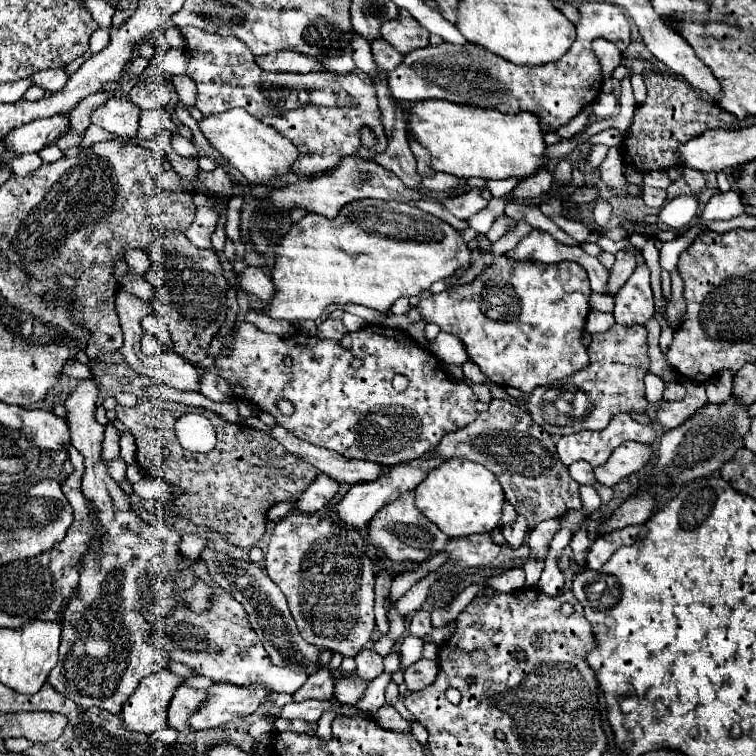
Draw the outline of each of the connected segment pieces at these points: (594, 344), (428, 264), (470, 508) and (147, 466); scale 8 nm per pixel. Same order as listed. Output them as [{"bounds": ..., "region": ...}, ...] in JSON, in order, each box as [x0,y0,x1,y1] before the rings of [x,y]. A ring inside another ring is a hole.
[{"bounds":[523,325,649,435],"region":[[[613,325],[605,333],[593,335],[589,343],[589,357],[591,363],[587,369],[567,377],[563,381],[555,381],[543,387],[537,387],[531,395],[523,395],[523,401],[531,413],[531,417],[545,427],[549,435],[571,435],[581,429],[605,429],[611,417],[617,413],[637,411],[645,413],[647,399],[643,377],[649,371],[649,357],[647,357],[647,343],[645,343],[645,327],[623,327]]]},{"bounds":[265,199,469,323],"region":[[[361,199],[341,207],[335,219],[325,219],[315,213],[307,213],[299,223],[295,223],[285,235],[273,245],[275,265],[271,271],[271,281],[275,285],[275,295],[267,301],[265,313],[271,319],[285,319],[289,323],[301,319],[319,319],[325,305],[347,305],[357,303],[377,311],[387,311],[399,297],[419,295],[429,289],[435,281],[449,277],[455,269],[469,265],[469,247],[461,233],[435,215],[423,213],[417,207],[397,201],[377,201]]]},{"bounds":[415,459,505,537],"region":[[[447,459],[439,465],[419,487],[415,487],[417,509],[431,519],[449,537],[467,537],[473,533],[489,533],[501,521],[501,509],[505,503],[503,489],[495,475],[483,465],[467,459]]]},{"bounds":[115,401,319,547],"region":[[[157,401],[149,407],[143,403],[137,403],[135,407],[115,407],[117,419],[135,435],[135,445],[137,445],[137,453],[135,453],[135,463],[139,465],[141,473],[145,477],[151,479],[163,479],[167,483],[171,483],[173,487],[179,487],[183,491],[183,495],[175,495],[175,499],[169,497],[169,501],[165,503],[165,507],[183,521],[191,521],[195,525],[201,527],[209,527],[213,531],[219,531],[221,535],[225,535],[225,541],[237,547],[253,547],[261,541],[263,533],[265,533],[265,523],[267,523],[267,511],[281,503],[281,501],[293,501],[299,497],[299,493],[303,493],[307,489],[307,485],[311,485],[311,481],[317,477],[319,471],[315,471],[315,467],[311,467],[311,463],[305,463],[291,455],[289,451],[285,451],[285,447],[281,447],[271,435],[267,435],[265,431],[259,429],[251,429],[247,425],[237,425],[237,423],[227,423],[223,421],[219,415],[207,411],[201,407],[193,407],[188,405],[179,405],[173,403],[175,409],[165,409],[159,407]],[[194,412],[203,413],[207,419],[211,419],[211,423],[215,425],[215,433],[217,433],[217,445],[215,449],[211,449],[209,453],[191,453],[187,449],[183,449],[177,441],[177,435],[173,431],[173,425],[177,421],[179,415],[183,413]]]}]

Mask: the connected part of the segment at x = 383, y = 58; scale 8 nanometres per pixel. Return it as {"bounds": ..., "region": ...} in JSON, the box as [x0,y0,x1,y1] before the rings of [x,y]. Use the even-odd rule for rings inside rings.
{"bounds":[371,39,403,71],"region":[[[375,39],[375,43],[371,43],[371,51],[373,51],[373,57],[375,57],[375,63],[381,67],[381,69],[385,69],[385,71],[391,71],[391,69],[395,69],[399,63],[401,63],[401,59],[403,59],[403,55],[399,53],[399,51],[395,51],[385,39]]]}

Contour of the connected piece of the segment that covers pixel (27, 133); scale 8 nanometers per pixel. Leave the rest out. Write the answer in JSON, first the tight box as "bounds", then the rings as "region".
{"bounds":[5,115,69,153],"region":[[[55,115],[47,119],[37,119],[31,123],[25,123],[23,127],[11,131],[5,137],[5,145],[13,153],[37,153],[49,143],[55,143],[59,135],[65,135],[69,131],[69,117],[67,115]]]}

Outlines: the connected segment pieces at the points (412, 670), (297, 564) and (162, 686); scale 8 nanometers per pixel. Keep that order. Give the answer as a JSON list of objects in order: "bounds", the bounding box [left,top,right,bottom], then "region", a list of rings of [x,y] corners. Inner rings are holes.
[{"bounds":[405,659,439,691],"region":[[[419,659],[405,669],[405,685],[409,691],[419,691],[435,681],[439,663],[435,659]]]},{"bounds":[265,513,375,657],"region":[[[289,513],[273,529],[265,569],[287,597],[291,615],[307,643],[355,657],[371,639],[375,627],[375,571],[359,531],[331,519],[321,519],[319,515]]]},{"bounds":[121,669,181,735],"region":[[[161,669],[145,677],[137,691],[127,699],[121,711],[121,723],[127,731],[139,731],[145,735],[155,733],[167,725],[167,707],[173,691],[181,685],[181,677]]]}]

